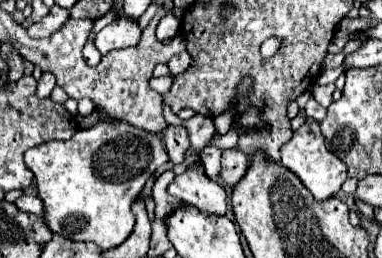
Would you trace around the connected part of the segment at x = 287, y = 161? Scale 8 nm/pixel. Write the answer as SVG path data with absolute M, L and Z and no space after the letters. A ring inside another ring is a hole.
M308 119L294 133L294 137L286 143L286 147L282 147L282 161L280 163L282 163L282 167L286 167L294 175L298 175L302 185L314 195L316 201L324 201L324 199L334 197L348 177L346 165L336 155L332 155L328 151L326 143L324 143L324 137L320 133L320 123L314 121L314 119Z

